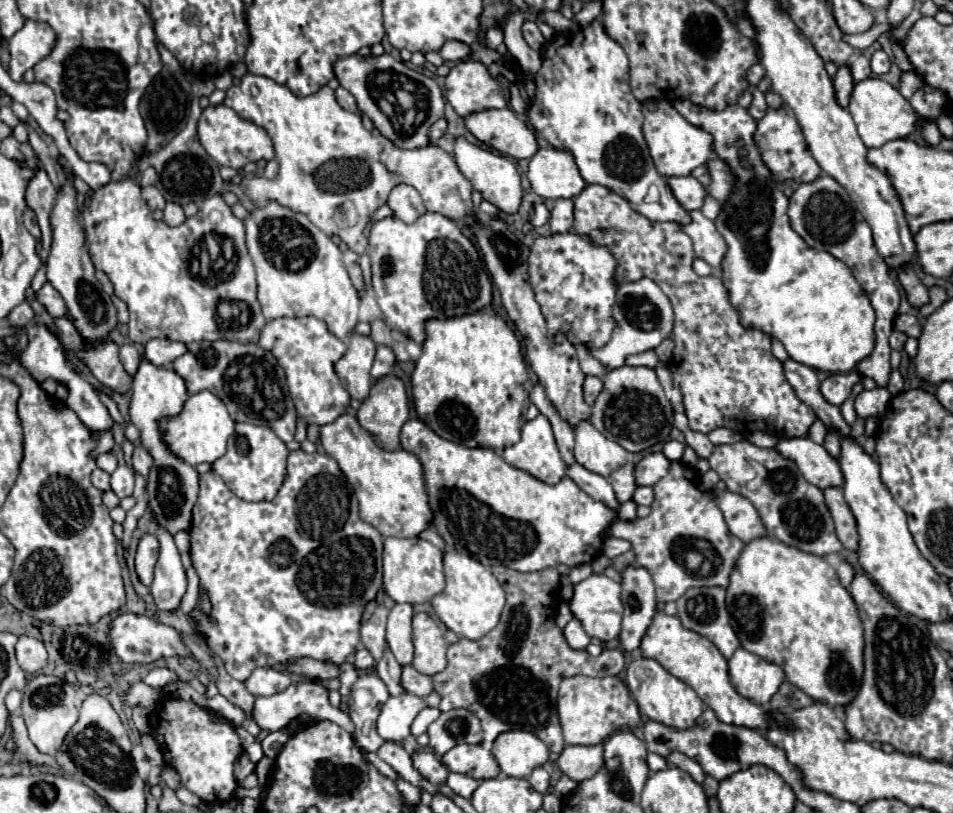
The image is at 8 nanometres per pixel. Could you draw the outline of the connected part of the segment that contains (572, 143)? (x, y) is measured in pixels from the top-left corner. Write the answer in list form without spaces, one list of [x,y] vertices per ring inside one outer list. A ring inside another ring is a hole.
[[[598,21],[590,23],[586,29],[572,29],[566,33],[556,33],[540,53],[542,67],[534,75],[536,99],[528,107],[528,123],[538,135],[546,139],[554,149],[566,149],[574,155],[580,175],[586,183],[598,183],[612,189],[616,195],[626,197],[632,209],[646,215],[650,221],[674,221],[684,225],[688,221],[688,211],[676,201],[668,189],[666,177],[660,175],[648,153],[648,145],[642,135],[642,103],[630,91],[628,77],[628,57],[624,49],[612,41]],[[656,185],[660,189],[660,199],[656,203],[644,201],[644,189]]]

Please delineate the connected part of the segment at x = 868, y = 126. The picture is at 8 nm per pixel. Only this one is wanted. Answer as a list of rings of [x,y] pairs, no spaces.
[[[864,79],[864,81],[854,83],[854,89],[850,93],[848,111],[854,117],[854,123],[858,127],[858,135],[868,149],[880,147],[880,145],[884,145],[886,141],[892,141],[892,139],[908,137],[922,119],[910,107],[910,103],[898,93],[898,89],[892,87],[890,83],[882,81],[882,79]]]

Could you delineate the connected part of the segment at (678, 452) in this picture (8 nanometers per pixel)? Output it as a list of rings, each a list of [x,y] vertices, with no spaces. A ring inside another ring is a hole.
[[[668,441],[662,449],[662,453],[670,459],[670,461],[678,461],[684,453],[684,443],[678,443],[678,441]]]

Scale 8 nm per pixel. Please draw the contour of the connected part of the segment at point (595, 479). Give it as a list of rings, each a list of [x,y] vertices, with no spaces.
[[[574,463],[572,467],[568,467],[568,473],[566,473],[566,475],[568,475],[570,479],[574,479],[574,481],[578,483],[578,487],[584,489],[594,501],[600,501],[600,503],[608,505],[610,509],[614,509],[614,511],[616,511],[614,523],[620,521],[620,519],[618,519],[620,503],[618,503],[616,493],[614,493],[614,489],[612,489],[612,485],[610,485],[608,479],[604,479],[604,477],[598,475],[598,473],[592,473],[592,471],[584,469],[584,467],[578,465],[578,463]]]

